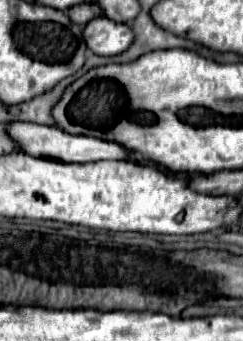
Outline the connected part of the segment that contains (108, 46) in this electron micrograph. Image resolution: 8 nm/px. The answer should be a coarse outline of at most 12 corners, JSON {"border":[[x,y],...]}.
{"border":[[90,20],[82,32],[98,56],[124,52],[134,36],[128,24]]}

